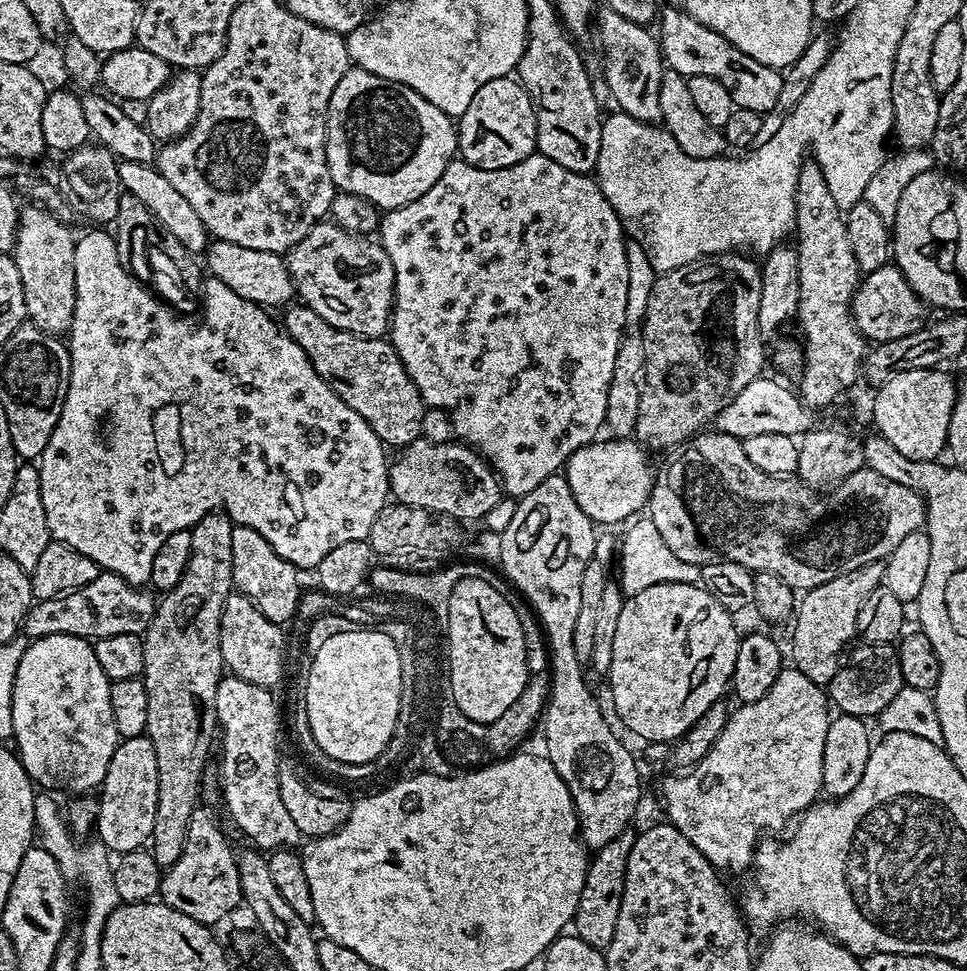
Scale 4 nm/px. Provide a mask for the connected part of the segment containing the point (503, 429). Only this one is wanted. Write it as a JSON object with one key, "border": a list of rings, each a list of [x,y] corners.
{"border":[[[539,154],[527,156],[521,164],[502,172],[476,168],[463,158],[456,158],[422,198],[414,198],[414,202],[401,208],[389,208],[379,217],[378,239],[386,254],[390,254],[396,279],[396,303],[390,325],[392,347],[410,374],[421,400],[428,408],[440,408],[448,413],[455,439],[467,444],[487,461],[507,495],[509,492],[513,498],[519,498],[530,494],[530,490],[542,486],[546,478],[557,475],[574,450],[591,444],[601,435],[614,358],[626,332],[624,319],[629,275],[624,227],[591,175],[567,172],[558,166],[558,162]]]}

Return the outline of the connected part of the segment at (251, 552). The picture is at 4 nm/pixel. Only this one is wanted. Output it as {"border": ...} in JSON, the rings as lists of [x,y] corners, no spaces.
{"border":[[[237,524],[233,527],[232,533],[234,534],[232,582],[235,591],[241,596],[250,598],[250,602],[254,602],[254,606],[258,606],[258,610],[262,610],[262,614],[270,618],[270,622],[281,626],[287,625],[295,616],[302,595],[301,573],[286,558],[279,556],[274,546],[270,546],[270,542],[266,542],[266,538],[258,534],[258,530],[250,530],[250,526]]]}

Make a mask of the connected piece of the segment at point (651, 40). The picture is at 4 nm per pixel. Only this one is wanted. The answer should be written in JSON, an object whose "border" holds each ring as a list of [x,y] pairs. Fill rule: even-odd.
{"border":[[[601,7],[594,16],[594,36],[600,43],[599,59],[606,85],[609,87],[611,103],[630,118],[647,124],[656,124],[662,114],[662,105],[658,93],[662,86],[662,74],[666,70],[664,53],[660,50],[659,39],[648,33],[649,29],[642,24],[629,22],[622,14]]]}

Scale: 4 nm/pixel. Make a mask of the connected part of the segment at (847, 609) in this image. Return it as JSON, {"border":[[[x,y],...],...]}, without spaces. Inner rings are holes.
{"border":[[[883,563],[867,564],[858,570],[850,570],[838,578],[830,578],[830,582],[822,582],[822,586],[809,588],[803,593],[804,601],[799,601],[794,612],[796,625],[792,628],[792,660],[791,663],[810,682],[826,686],[834,678],[842,663],[836,655],[851,640],[857,639],[858,610],[862,610],[862,602],[874,594],[874,590],[884,583]]]}

